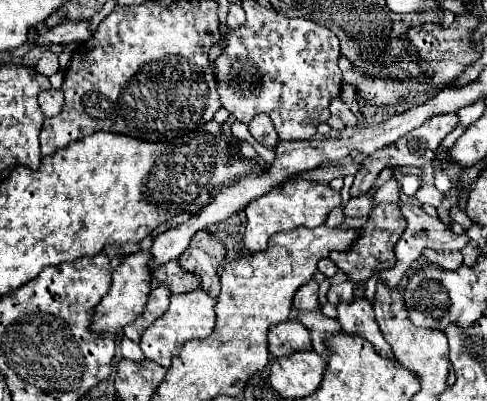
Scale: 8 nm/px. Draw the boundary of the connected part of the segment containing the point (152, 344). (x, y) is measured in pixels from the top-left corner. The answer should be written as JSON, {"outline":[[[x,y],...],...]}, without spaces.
{"outline":[[[194,289],[190,293],[170,295],[168,311],[160,319],[156,319],[152,323],[152,327],[148,327],[148,331],[144,331],[144,335],[142,335],[140,349],[144,351],[144,357],[156,361],[158,365],[170,367],[170,357],[180,351],[184,341],[204,339],[204,337],[208,337],[212,333],[212,329],[216,325],[214,323],[216,321],[214,305],[216,305],[216,299],[208,297],[208,293],[202,291],[202,289]]]}

